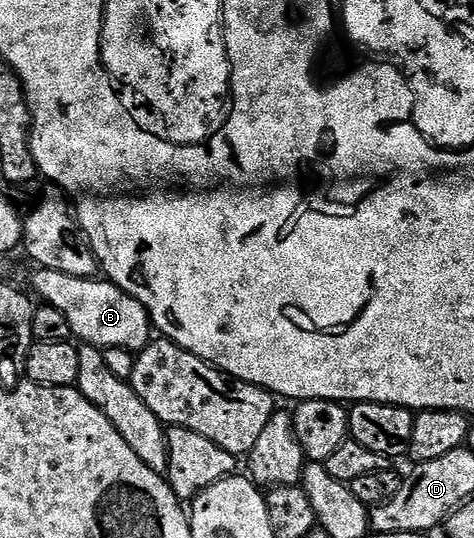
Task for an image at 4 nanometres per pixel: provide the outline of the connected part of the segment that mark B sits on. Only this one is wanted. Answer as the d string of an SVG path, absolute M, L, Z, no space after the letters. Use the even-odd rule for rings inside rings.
M37 268L34 271L33 288L46 304L55 306L71 322L71 330L78 341L94 344L96 348L126 348L134 354L146 348L155 329L149 319L149 311L138 300L131 298L119 286L105 278L84 280L59 270Z

